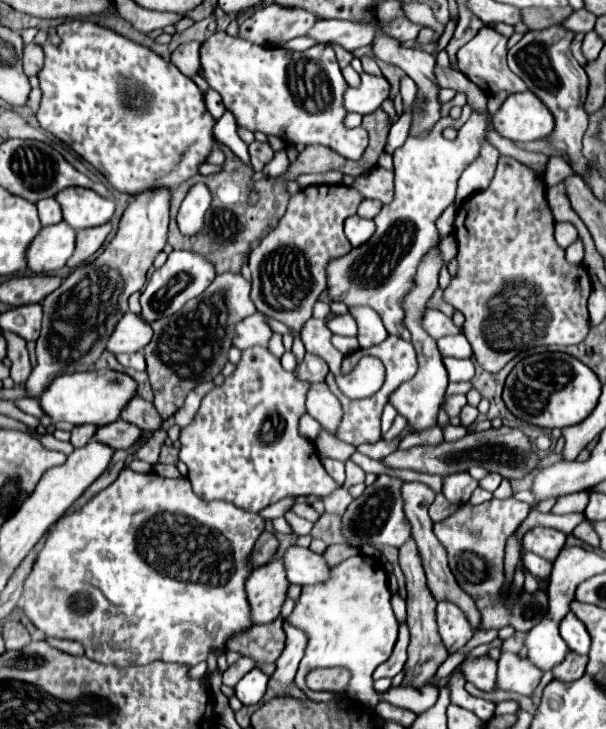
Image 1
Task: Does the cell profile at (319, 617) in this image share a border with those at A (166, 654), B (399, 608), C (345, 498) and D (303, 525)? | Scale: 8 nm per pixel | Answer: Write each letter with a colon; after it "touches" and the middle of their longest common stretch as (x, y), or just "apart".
A: apart
B: touches (392, 609)
C: apart
D: apart

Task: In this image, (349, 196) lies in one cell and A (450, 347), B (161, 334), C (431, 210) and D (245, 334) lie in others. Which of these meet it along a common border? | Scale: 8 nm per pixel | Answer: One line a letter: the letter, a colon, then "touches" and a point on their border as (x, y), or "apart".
A: apart
B: touches (250, 297)
C: touches (327, 268)
D: touches (263, 314)

